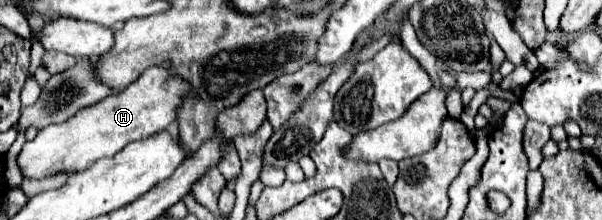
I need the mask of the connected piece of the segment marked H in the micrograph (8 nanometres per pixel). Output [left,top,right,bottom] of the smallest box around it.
[18,65,190,179]

